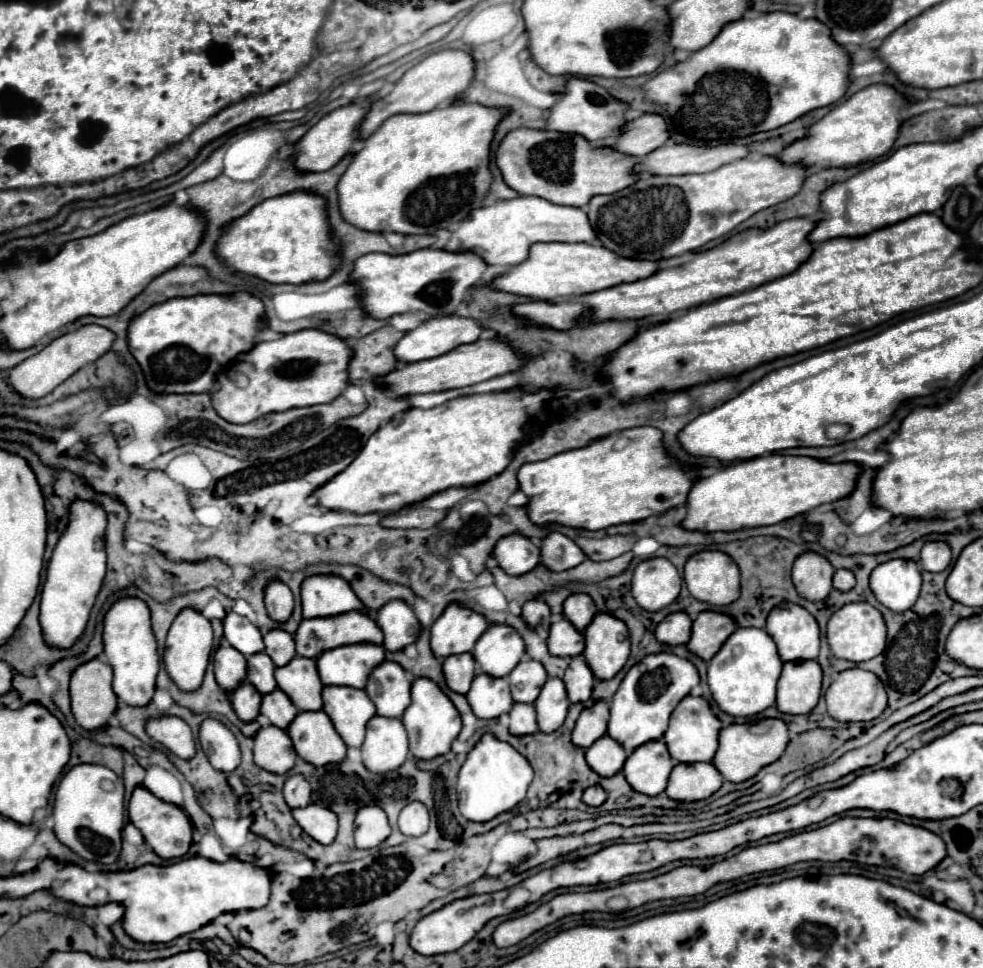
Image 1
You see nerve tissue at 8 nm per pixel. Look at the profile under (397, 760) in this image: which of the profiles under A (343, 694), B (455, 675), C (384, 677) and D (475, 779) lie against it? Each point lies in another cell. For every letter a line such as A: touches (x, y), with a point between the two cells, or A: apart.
A: touches (365, 729)
B: apart
C: touches (388, 717)
D: apart

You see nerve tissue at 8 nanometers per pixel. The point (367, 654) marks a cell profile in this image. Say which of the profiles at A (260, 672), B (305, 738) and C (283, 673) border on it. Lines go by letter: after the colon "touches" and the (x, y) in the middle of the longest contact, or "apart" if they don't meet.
A: apart
B: apart
C: touches (318, 674)

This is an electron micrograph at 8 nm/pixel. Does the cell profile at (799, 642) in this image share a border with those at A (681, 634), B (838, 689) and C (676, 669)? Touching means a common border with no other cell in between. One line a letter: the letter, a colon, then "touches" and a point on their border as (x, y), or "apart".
A: apart
B: apart
C: apart

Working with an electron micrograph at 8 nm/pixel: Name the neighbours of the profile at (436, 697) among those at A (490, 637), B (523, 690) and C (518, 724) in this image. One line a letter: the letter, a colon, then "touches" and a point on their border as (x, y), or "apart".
A: apart
B: apart
C: apart

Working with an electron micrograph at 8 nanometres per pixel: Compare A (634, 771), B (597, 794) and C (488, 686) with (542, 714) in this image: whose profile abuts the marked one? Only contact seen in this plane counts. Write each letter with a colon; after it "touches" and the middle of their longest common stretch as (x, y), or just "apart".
A: apart
B: apart
C: apart

